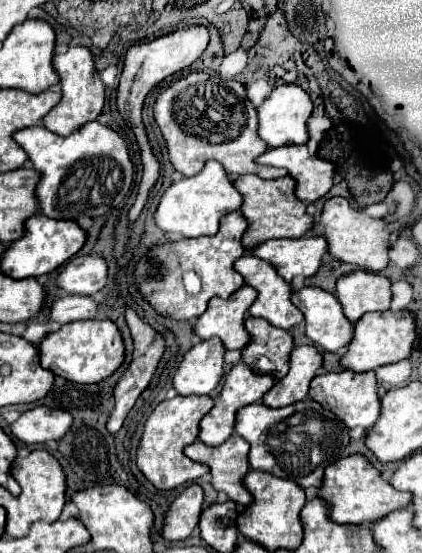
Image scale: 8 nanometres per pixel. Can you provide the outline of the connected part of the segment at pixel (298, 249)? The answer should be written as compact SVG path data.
M303 236L297 240L269 240L257 244L249 254L275 266L277 274L291 282L293 276L313 276L321 266L321 256L327 252L327 242L321 236Z

